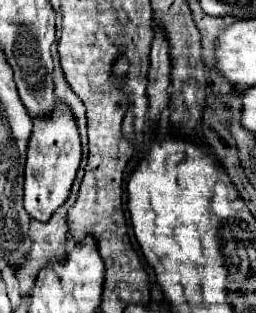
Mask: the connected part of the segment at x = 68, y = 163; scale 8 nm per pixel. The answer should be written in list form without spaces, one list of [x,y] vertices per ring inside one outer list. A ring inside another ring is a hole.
[[[56,104],[56,114],[50,122],[34,122],[32,138],[28,144],[28,162],[24,176],[24,208],[32,220],[48,222],[50,216],[68,200],[80,166],[80,136],[76,122],[64,104]]]

